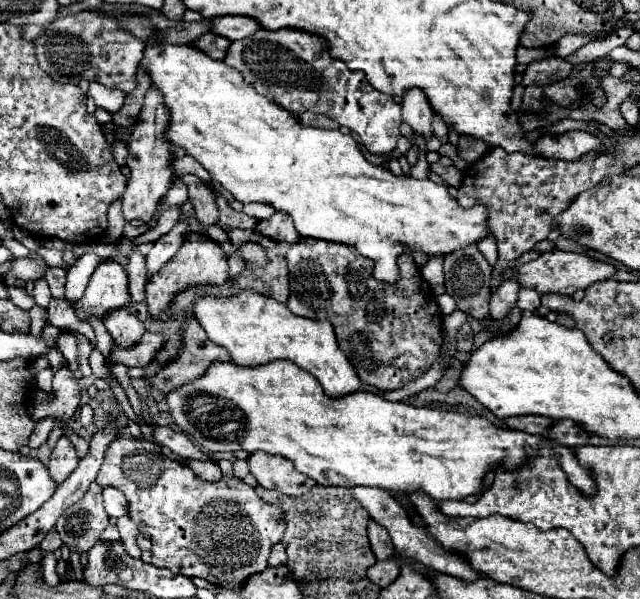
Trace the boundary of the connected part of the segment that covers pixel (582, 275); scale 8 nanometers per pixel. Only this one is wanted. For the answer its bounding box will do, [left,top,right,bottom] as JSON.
[518,250,618,296]

